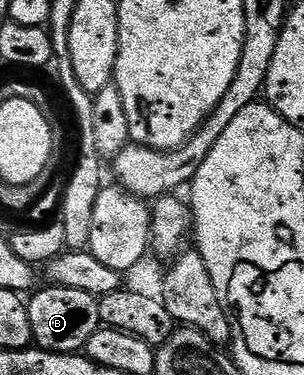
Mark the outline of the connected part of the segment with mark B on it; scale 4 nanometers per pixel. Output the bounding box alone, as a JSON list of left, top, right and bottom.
[27,284,101,354]

